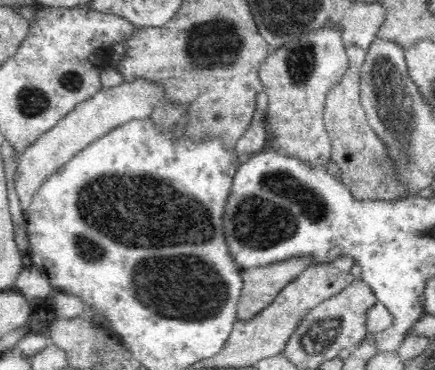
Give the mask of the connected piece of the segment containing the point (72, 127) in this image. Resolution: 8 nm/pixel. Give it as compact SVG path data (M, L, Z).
M147 79L123 81L113 88L102 89L90 99L78 104L65 115L52 129L42 134L34 145L26 147L24 153L16 151L16 193L23 213L30 208L34 194L38 193L43 182L71 161L79 151L86 149L99 137L104 137L109 130L116 129L126 121L142 120L152 115L153 109L166 97L161 83L152 83Z

